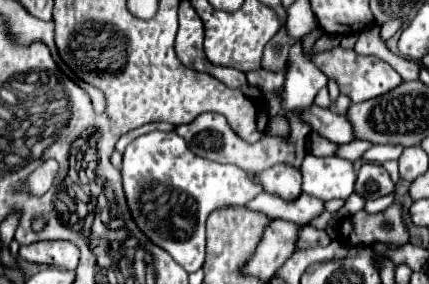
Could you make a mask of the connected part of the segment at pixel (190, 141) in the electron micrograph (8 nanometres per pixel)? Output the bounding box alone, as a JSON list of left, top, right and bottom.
[175,88,311,174]

